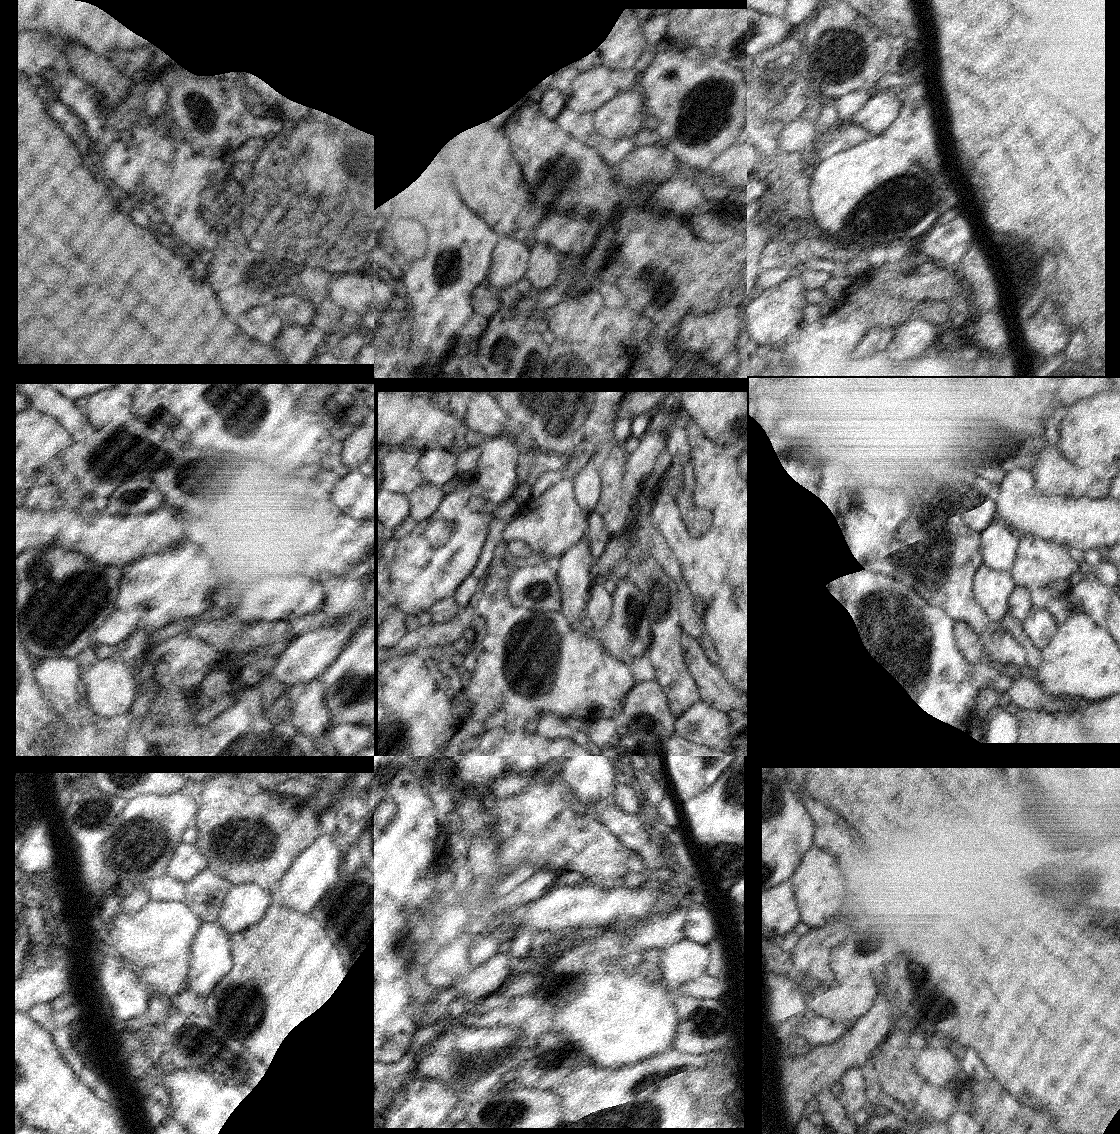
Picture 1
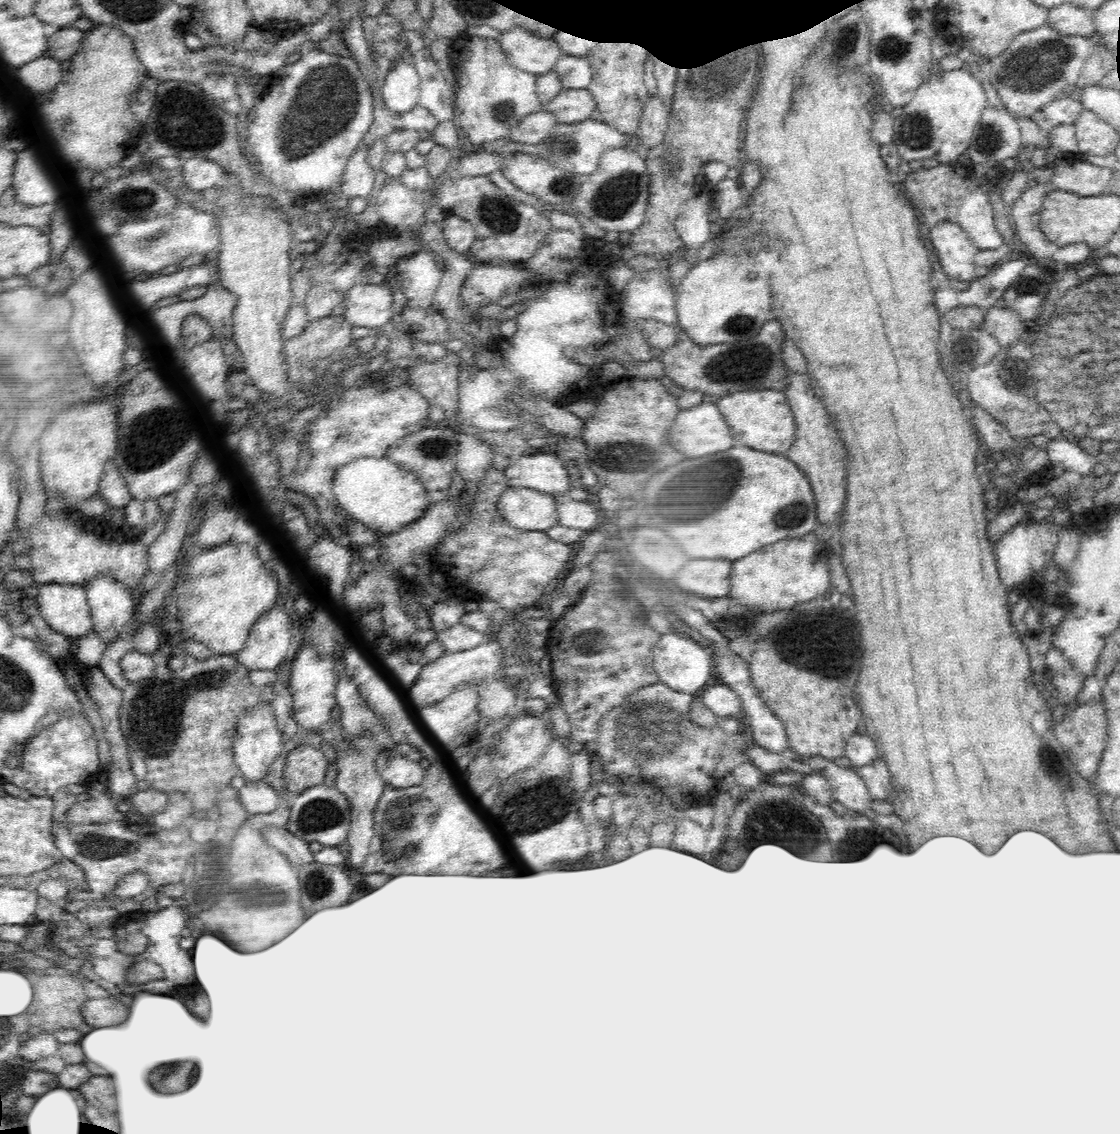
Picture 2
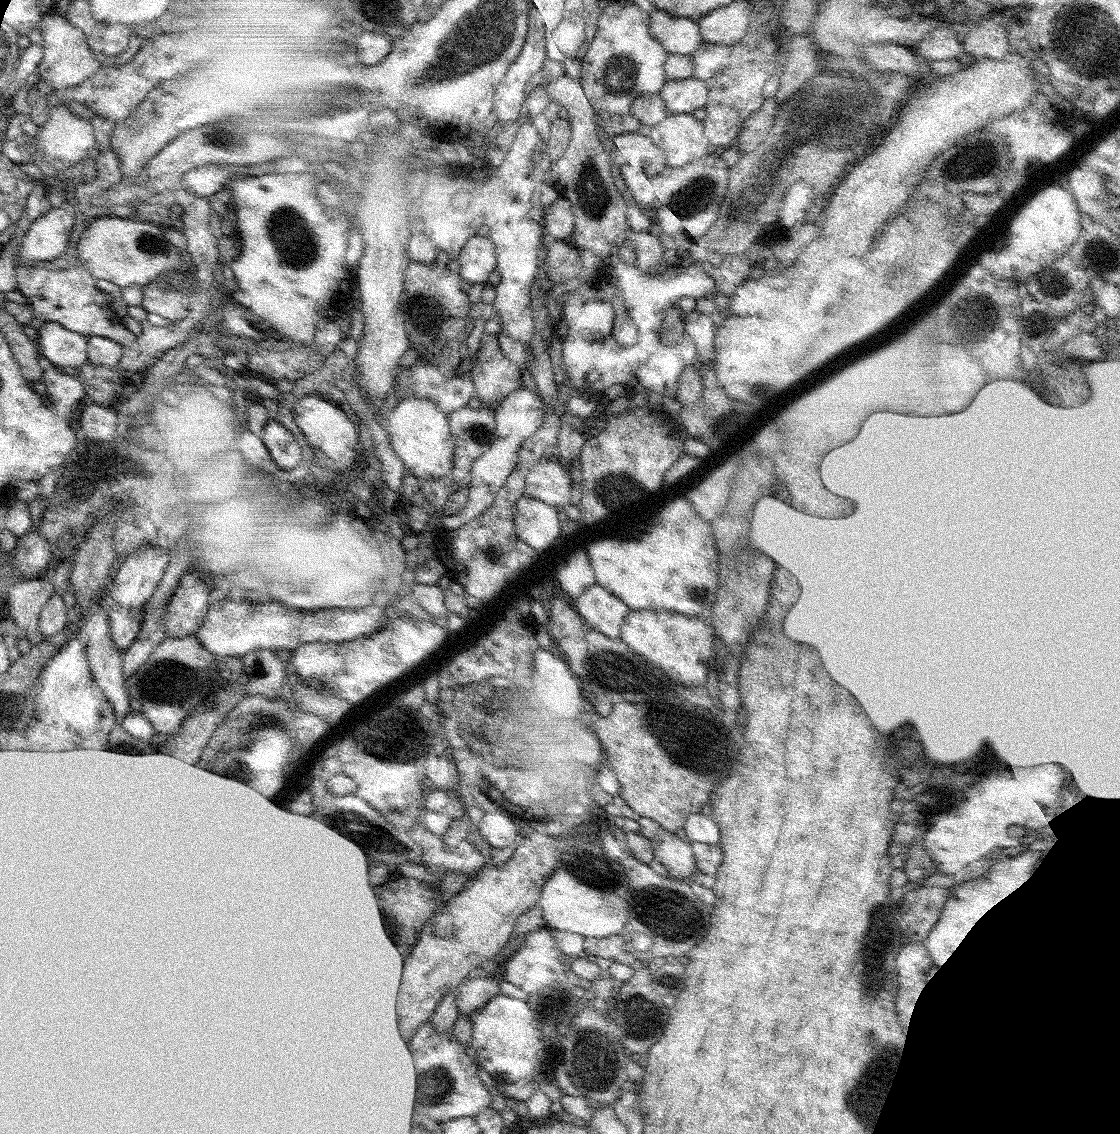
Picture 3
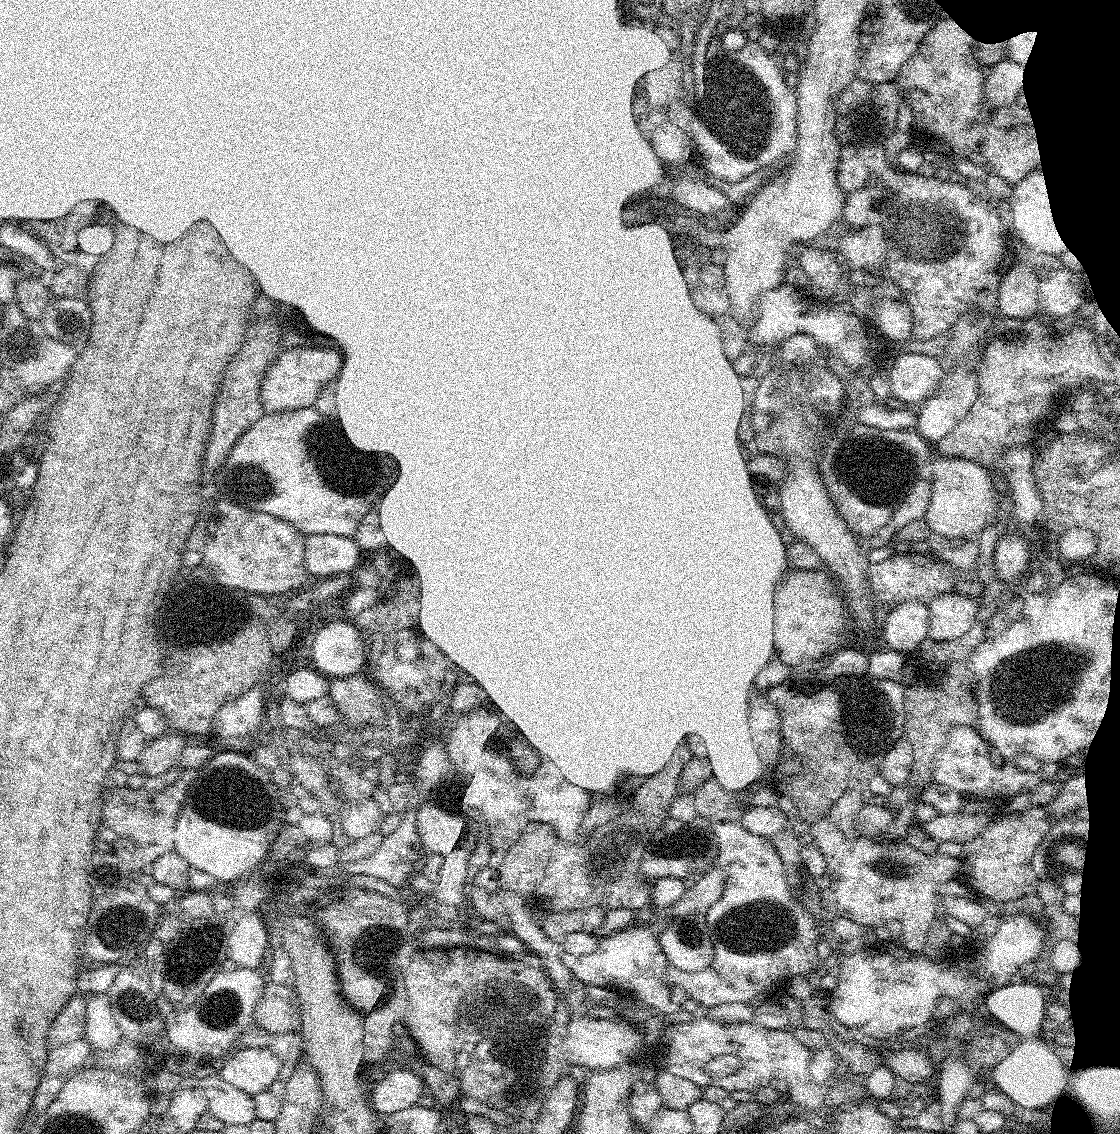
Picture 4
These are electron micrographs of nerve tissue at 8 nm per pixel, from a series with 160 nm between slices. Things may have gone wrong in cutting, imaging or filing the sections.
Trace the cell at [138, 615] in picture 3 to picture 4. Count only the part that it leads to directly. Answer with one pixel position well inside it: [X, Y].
[768, 822]

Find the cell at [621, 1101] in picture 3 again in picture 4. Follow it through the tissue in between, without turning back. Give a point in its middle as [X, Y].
[69, 1027]

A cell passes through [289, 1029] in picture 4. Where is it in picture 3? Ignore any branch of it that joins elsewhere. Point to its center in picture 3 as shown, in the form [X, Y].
[474, 994]

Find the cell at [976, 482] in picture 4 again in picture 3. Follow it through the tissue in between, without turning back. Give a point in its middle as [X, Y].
[119, 252]

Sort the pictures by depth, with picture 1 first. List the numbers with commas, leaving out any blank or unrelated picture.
1, 4, 2, 3

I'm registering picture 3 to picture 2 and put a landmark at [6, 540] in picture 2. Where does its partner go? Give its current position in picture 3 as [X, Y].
[25, 283]

